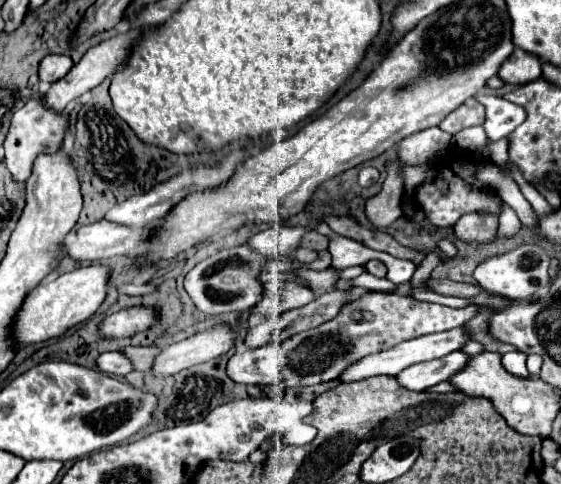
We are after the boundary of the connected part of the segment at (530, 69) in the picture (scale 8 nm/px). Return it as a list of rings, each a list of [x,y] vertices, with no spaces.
[[[514,49],[498,71],[498,77],[504,83],[512,85],[524,85],[528,81],[536,81],[540,75],[542,75],[542,63],[534,55],[528,55],[520,49]]]

